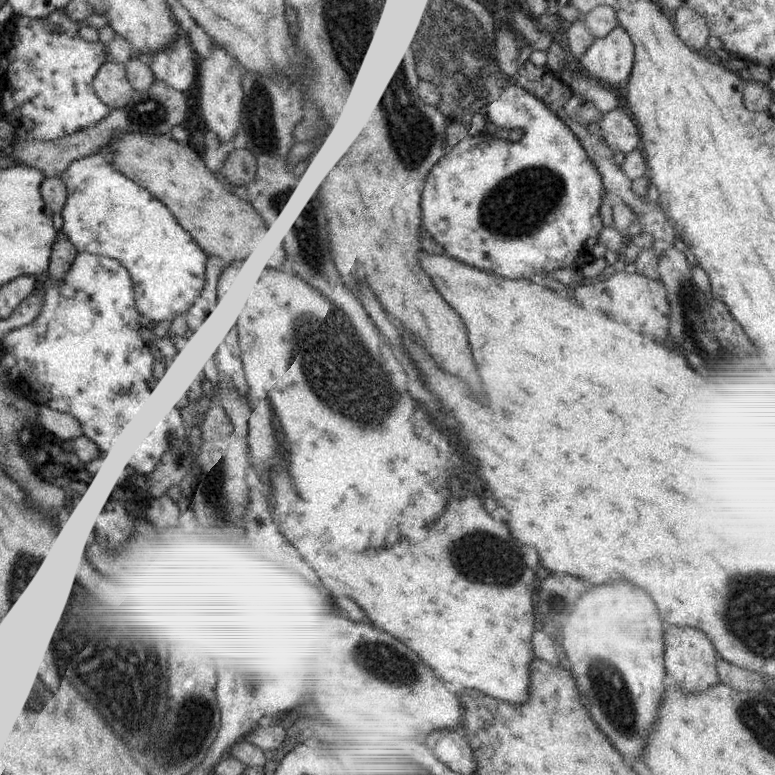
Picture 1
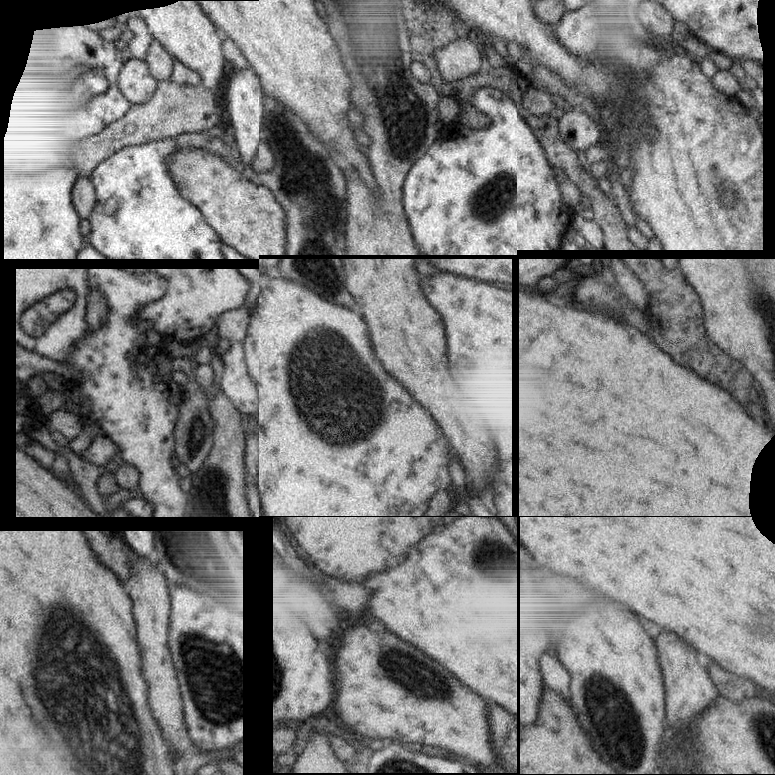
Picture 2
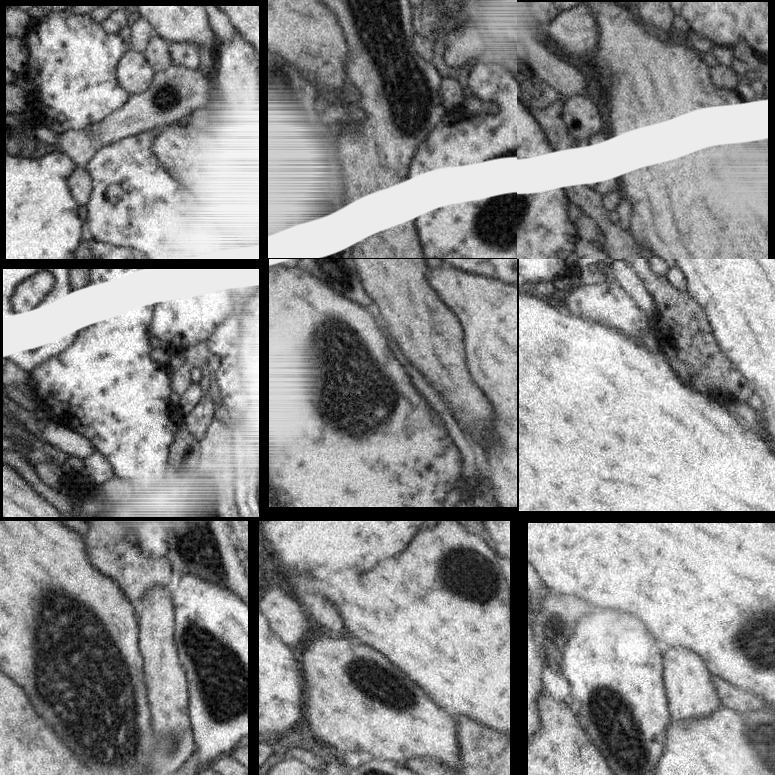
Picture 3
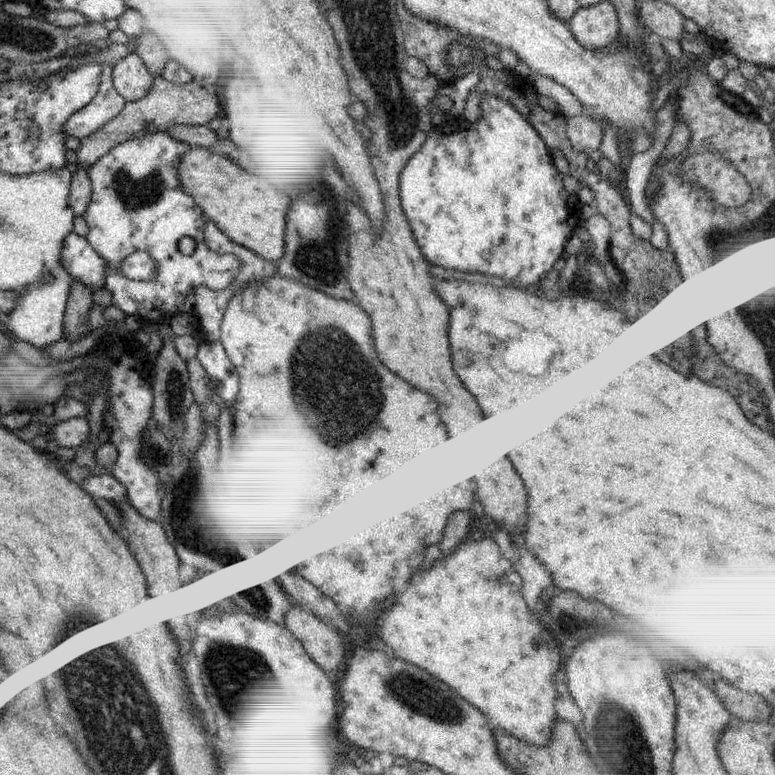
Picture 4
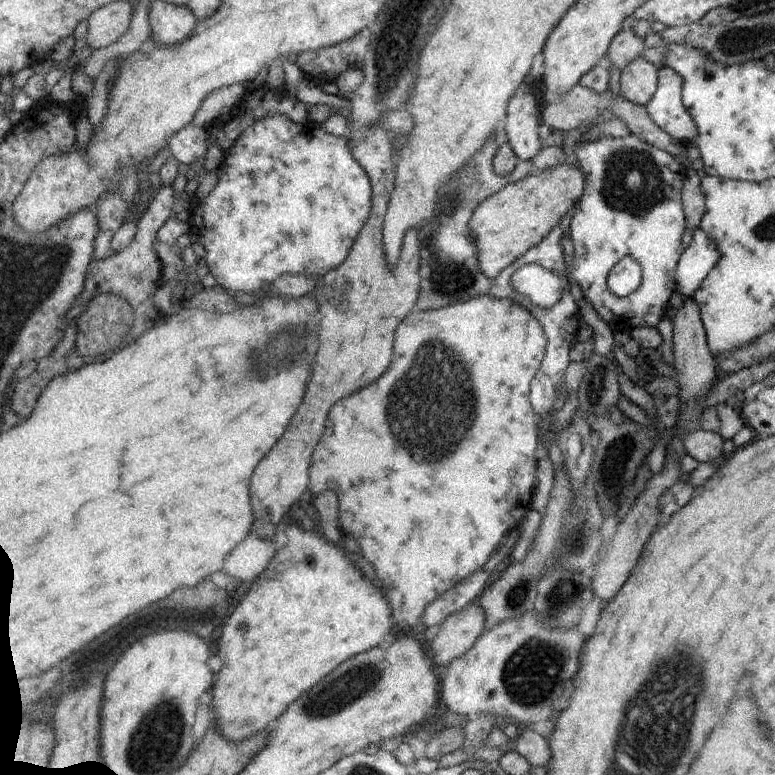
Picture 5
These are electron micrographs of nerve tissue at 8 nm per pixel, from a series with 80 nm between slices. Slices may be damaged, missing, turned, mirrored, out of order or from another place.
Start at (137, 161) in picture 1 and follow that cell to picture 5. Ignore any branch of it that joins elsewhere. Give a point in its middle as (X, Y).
(508, 224)

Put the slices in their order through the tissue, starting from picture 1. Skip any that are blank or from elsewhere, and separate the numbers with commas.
1, 3, 2, 4, 5

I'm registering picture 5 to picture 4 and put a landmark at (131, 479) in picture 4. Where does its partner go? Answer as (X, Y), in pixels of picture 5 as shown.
(637, 489)

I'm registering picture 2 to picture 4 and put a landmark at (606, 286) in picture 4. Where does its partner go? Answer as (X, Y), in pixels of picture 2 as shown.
(616, 299)

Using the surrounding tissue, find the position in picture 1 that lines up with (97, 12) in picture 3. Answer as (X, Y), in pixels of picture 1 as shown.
(74, 22)

